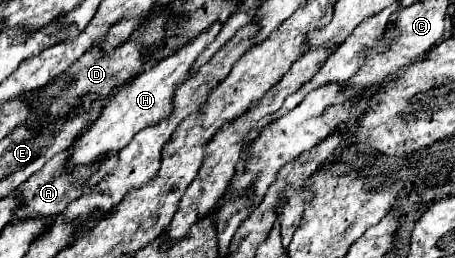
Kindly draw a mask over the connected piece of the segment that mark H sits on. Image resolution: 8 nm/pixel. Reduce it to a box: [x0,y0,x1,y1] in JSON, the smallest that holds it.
[67,23,221,169]

